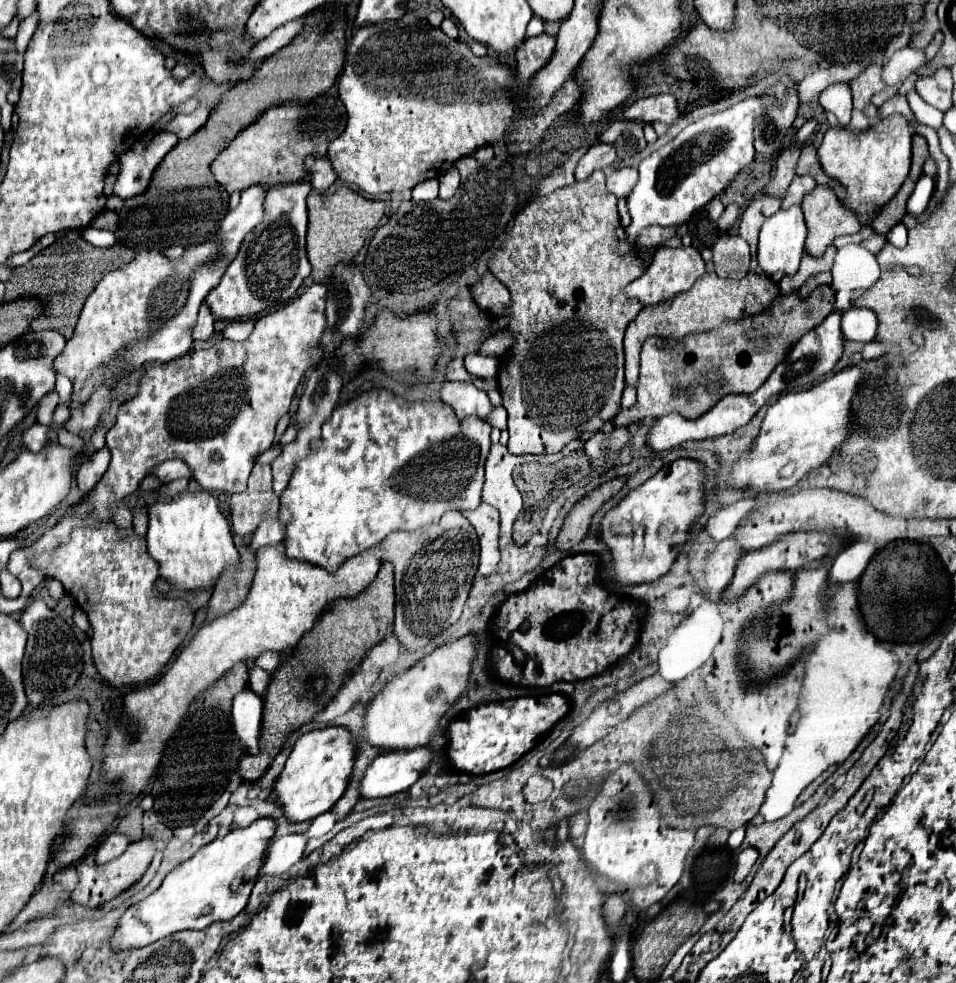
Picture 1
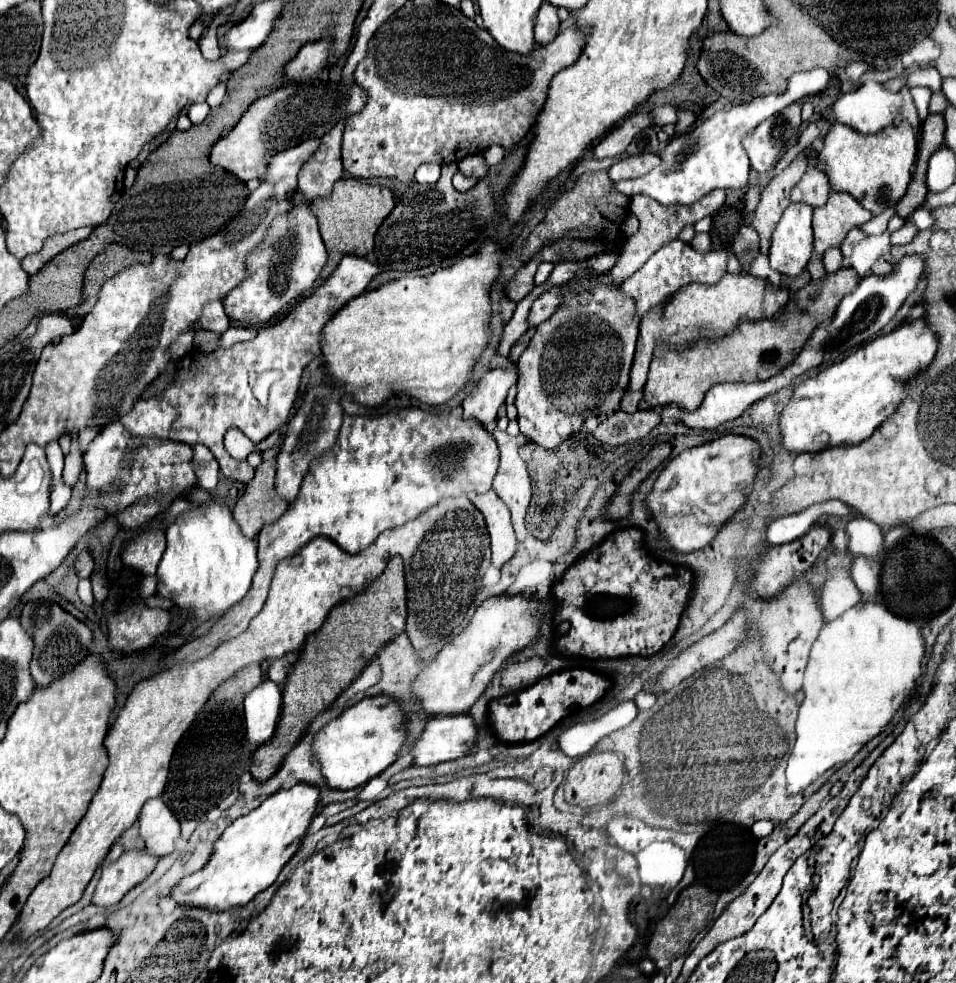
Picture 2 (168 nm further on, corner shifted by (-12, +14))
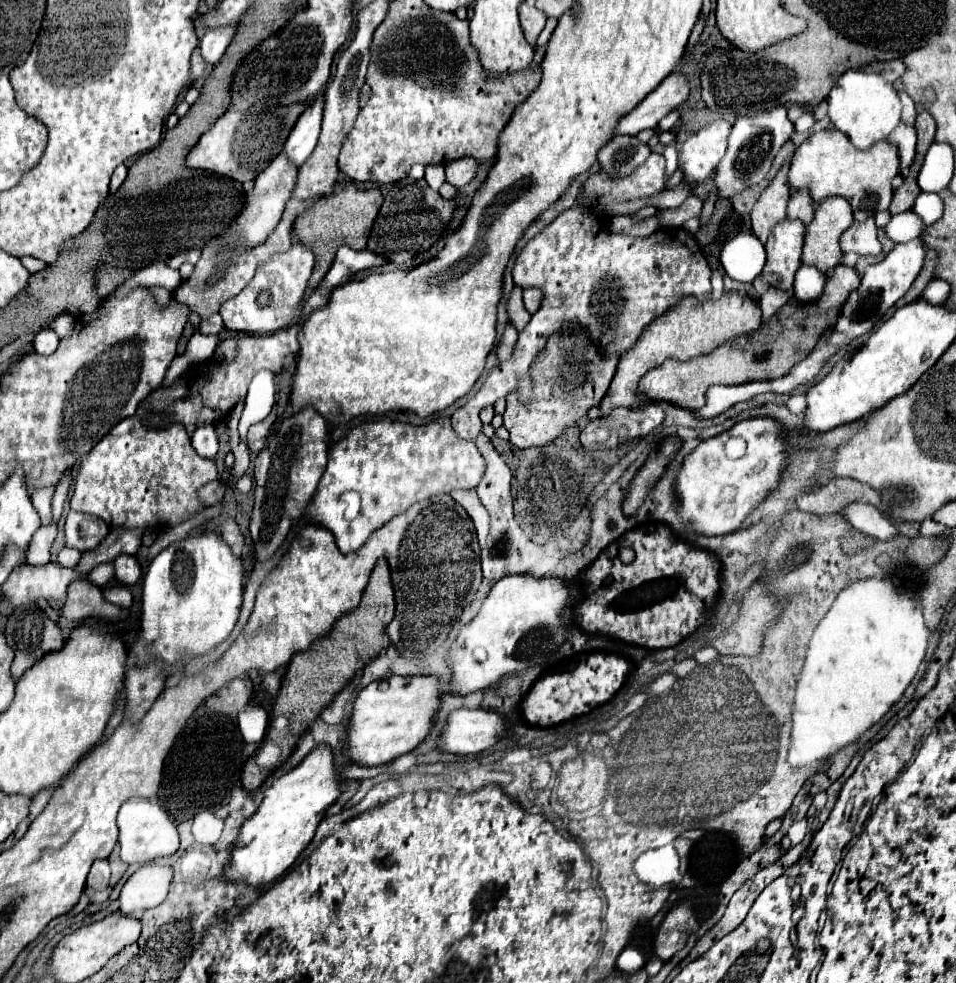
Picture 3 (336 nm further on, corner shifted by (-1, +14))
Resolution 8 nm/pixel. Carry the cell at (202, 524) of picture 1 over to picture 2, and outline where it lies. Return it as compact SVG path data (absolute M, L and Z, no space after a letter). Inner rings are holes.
M210 499L206 503L200 503L176 517L176 521L165 530L166 551L162 555L162 561L158 565L158 593L162 597L172 599L180 609L194 615L198 621L208 621L210 617L222 615L228 611L234 603L242 601L242 597L248 593L252 579L258 571L258 559L256 559L256 541L246 537L242 529L236 525L232 511L228 509L224 499Z

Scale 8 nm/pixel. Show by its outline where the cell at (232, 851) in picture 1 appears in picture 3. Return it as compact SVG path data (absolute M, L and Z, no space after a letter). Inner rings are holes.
M317 745L303 761L299 767L291 769L289 775L283 775L281 779L275 781L273 787L269 787L265 791L265 797L263 797L263 803L259 807L259 811L249 819L245 821L245 825L241 827L241 833L239 833L239 841L235 845L235 849L231 851L231 863L227 865L225 869L225 877L233 883L247 883L251 887L261 887L265 883L271 883L275 881L279 875L283 875L285 869L289 869L297 857L301 855L301 851L311 843L315 831L317 831L317 825L321 823L321 819L325 817L325 811L339 799L341 795L341 777L335 769L335 757L331 753L331 747L329 745Z

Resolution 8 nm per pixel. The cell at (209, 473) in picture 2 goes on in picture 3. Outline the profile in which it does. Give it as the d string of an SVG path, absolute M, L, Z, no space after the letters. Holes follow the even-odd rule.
M201 423L195 433L193 433L193 447L201 457L209 457L213 459L217 455L217 433L215 433L215 425L211 423Z

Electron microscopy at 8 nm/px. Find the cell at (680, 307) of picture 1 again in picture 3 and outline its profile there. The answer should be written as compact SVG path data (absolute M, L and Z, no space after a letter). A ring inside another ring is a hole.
M725 293L719 301L707 299L705 303L695 303L695 297L685 297L677 307L665 311L665 315L657 317L645 333L639 337L639 341L621 357L617 365L617 373L611 381L611 387L607 395L603 397L599 409L603 415L609 415L615 407L637 407L643 403L643 399L637 395L639 379L655 367L661 367L667 359L679 359L687 361L705 353L715 351L725 341L753 333L761 327L761 309L757 303L751 301L751 297L743 297L739 293Z

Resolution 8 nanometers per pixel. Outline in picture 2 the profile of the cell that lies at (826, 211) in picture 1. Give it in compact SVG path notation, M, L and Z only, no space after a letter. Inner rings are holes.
M830 191L824 205L814 209L814 251L824 253L828 247L840 245L852 227L870 221L868 213L850 193Z

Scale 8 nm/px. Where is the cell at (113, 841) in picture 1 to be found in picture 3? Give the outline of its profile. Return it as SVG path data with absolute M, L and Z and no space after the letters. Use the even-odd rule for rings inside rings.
M95 861L95 865L89 871L89 877L87 877L87 891L105 889L107 885L109 885L109 863Z

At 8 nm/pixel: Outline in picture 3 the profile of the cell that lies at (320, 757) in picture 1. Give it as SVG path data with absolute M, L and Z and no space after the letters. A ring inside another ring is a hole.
M391 675L367 685L355 699L349 719L349 745L345 755L359 765L383 765L413 751L431 733L441 705L441 687L435 675Z

